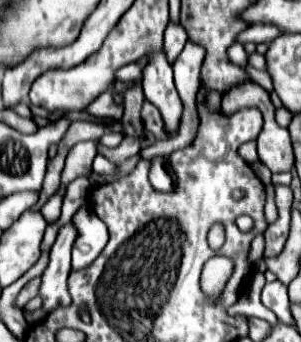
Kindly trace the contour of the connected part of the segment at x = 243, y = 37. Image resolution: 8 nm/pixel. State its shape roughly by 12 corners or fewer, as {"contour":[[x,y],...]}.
{"contour":[[255,24],[239,32],[239,44],[269,44],[281,32],[269,24]]}

